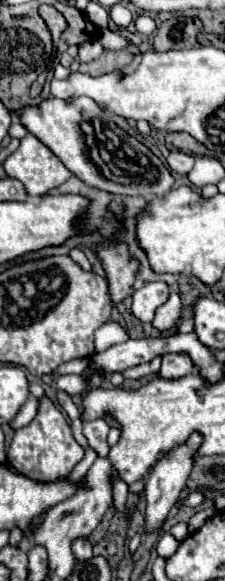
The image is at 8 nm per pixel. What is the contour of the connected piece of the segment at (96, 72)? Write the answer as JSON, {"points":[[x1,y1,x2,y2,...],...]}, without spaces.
{"points":[[104,51,96,61,80,65,78,71,86,73,86,75,92,75,92,77,100,77,100,75,122,69,130,61,132,61,132,53,128,53,128,51]]}

